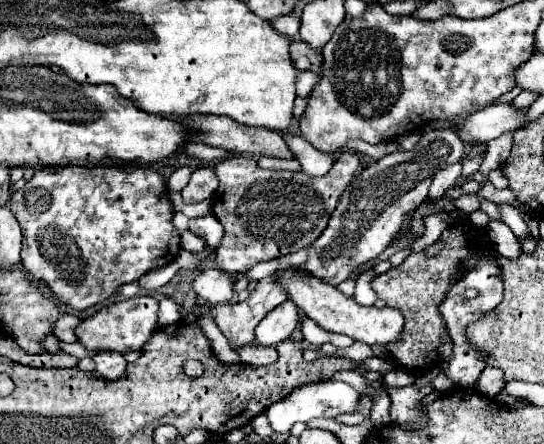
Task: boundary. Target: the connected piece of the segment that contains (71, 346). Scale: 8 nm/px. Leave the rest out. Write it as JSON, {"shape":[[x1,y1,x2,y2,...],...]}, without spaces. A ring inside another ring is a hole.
{"shape":[[61,342,60,347,65,353,71,354,78,358,79,360,83,358,93,358,94,355,98,354,98,351,88,351,87,349,85,349,84,346,82,346,78,342,74,343]]}

